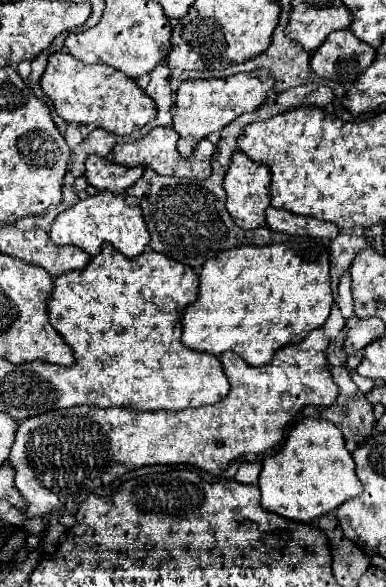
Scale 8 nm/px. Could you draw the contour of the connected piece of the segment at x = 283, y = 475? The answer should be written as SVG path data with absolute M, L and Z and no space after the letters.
M302 418L290 428L288 438L280 448L280 452L263 458L258 487L261 506L264 510L270 510L278 516L284 516L296 522L312 522L318 516L334 512L342 502L358 496L362 490L362 484L354 472L354 460L344 446L342 432L332 422L322 418Z

